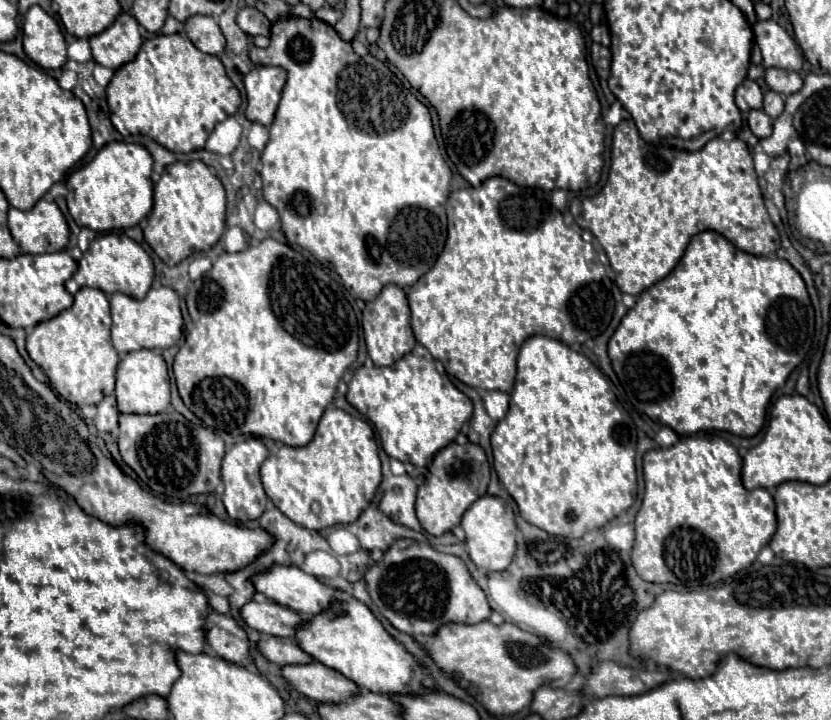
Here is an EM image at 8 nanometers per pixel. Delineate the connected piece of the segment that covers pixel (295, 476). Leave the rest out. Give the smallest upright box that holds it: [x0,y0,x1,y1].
[261,406,383,530]

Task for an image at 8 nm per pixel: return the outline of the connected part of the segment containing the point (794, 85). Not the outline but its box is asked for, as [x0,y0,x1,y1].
[765,68,803,96]

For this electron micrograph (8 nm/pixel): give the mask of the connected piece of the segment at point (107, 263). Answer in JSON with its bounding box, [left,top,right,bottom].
[65,234,153,298]

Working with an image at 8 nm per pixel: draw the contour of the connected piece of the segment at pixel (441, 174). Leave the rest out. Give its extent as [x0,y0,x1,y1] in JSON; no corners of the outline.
[249,16,451,302]

